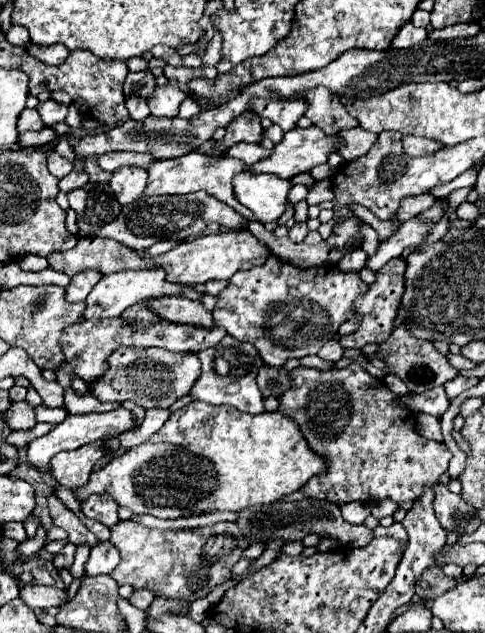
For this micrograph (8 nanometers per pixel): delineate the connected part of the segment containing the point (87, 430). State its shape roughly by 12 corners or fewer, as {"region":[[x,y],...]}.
{"region":[[123,406],[103,414],[67,416],[29,442],[27,458],[49,472],[49,460],[135,430]]}

